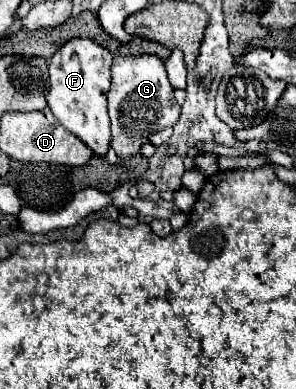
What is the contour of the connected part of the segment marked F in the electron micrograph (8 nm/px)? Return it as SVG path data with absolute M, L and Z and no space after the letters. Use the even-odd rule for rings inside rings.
M74 39L64 43L48 63L50 89L48 107L56 119L74 135L78 135L96 155L104 155L110 145L110 117L106 93L110 89L110 67L114 53L90 39Z

